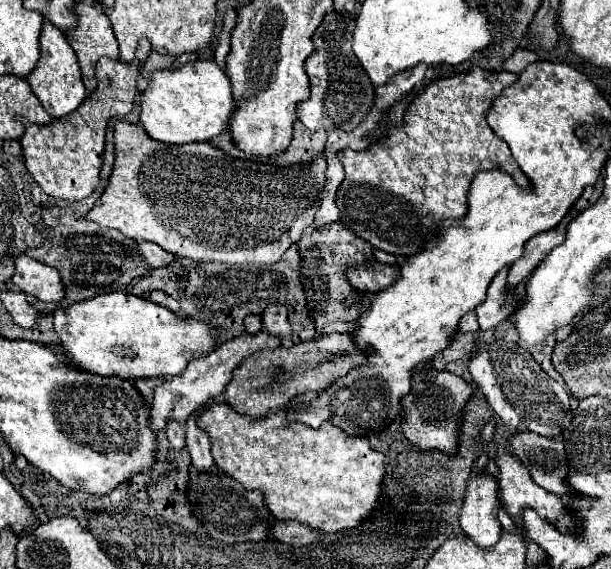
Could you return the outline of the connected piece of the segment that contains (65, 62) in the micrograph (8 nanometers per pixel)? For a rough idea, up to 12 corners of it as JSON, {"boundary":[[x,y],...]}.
{"boundary":[[43,23],[41,59],[27,81],[53,119],[87,97],[77,57]]}

